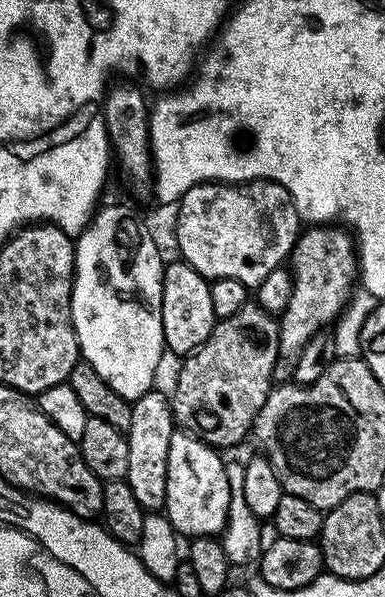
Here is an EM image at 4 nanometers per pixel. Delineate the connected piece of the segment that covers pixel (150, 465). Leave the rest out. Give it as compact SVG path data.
M150 391L132 402L131 427L127 431L129 439L129 462L125 480L129 482L131 491L135 491L135 499L139 499L142 509L161 511L165 508L167 495L167 451L171 443L171 435L175 432L173 407L168 396L158 391Z

